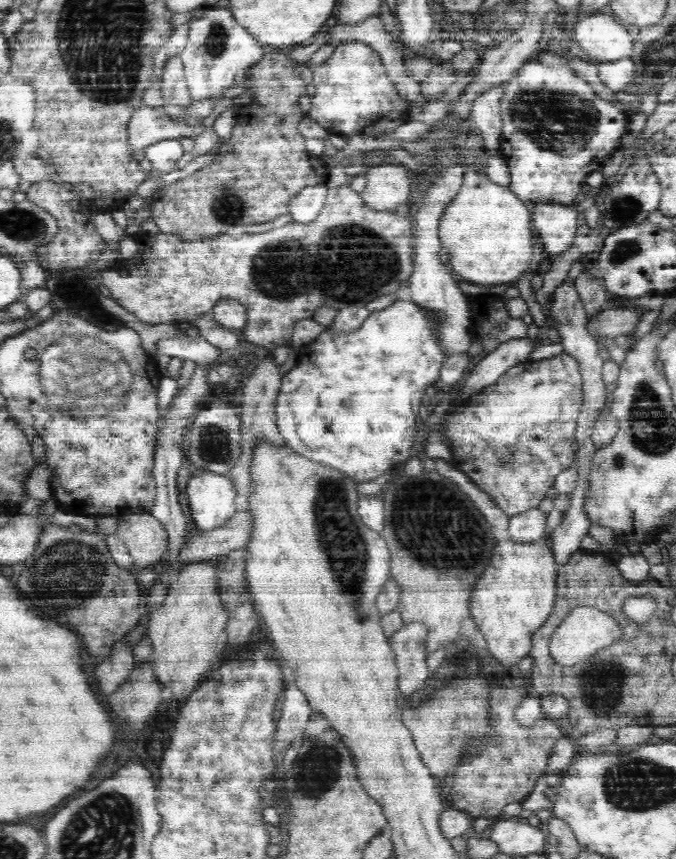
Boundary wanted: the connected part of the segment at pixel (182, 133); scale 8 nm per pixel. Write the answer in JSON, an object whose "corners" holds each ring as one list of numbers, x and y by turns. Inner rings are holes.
{"corners":[[140,106,128,124,128,142,132,150,144,150,160,140,179,141,180,138,187,138,192,141,202,132,204,127,175,122,167,108]]}

